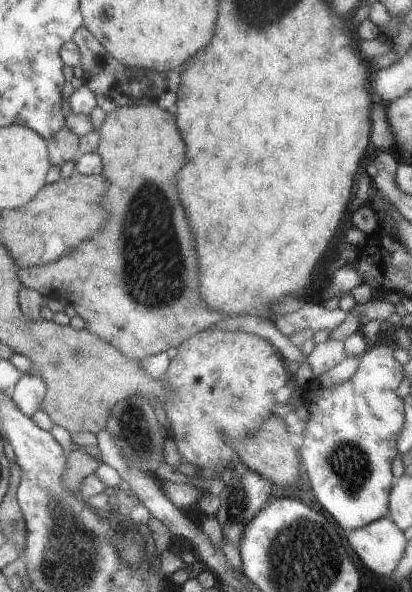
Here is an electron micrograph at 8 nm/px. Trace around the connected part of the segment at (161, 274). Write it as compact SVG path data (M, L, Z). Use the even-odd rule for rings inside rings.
M153 105L121 106L106 114L105 120L97 128L97 133L99 134L100 140L96 154L99 156L102 166L100 175L103 176L103 180L107 183L107 188L105 188L103 196L99 198L97 206L105 212L106 222L103 222L103 226L93 236L87 238L87 240L83 240L75 248L71 248L71 250L67 250L66 253L61 254L57 260L53 260L53 262L49 262L48 264L18 269L17 278L19 278L19 282L21 282L24 288L39 292L41 297L48 299L53 297L63 298L66 304L71 305L73 310L75 310L77 317L85 322L84 330L87 330L89 334L93 334L93 336L99 338L101 341L107 342L107 345L115 348L119 354L123 354L123 356L127 356L129 359L139 362L141 359L166 351L170 347L176 348L187 338L194 336L198 331L204 331L207 326L210 326L213 322L217 322L217 320L226 318L226 316L223 316L223 314L215 314L213 310L207 310L207 306L203 306L203 302L199 300L199 292L197 292L197 260L195 260L195 252L193 252L191 232L189 232L189 226L187 226L187 218L183 214L183 206L181 206L181 202L177 198L177 190L175 190L175 172L185 162L185 144L183 144L179 132L175 128L175 122L173 122L171 112L169 110L159 110L157 106Z

